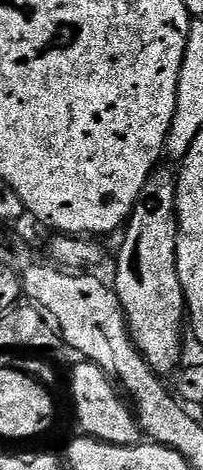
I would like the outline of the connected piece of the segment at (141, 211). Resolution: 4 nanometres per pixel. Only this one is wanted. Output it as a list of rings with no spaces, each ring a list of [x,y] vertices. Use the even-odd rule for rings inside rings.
[[[165,165],[149,174],[123,234],[117,251],[117,276],[111,283],[125,311],[129,337],[138,353],[149,362],[150,369],[165,377],[176,372],[182,362],[181,319],[183,323],[187,315],[177,268],[177,177]]]

